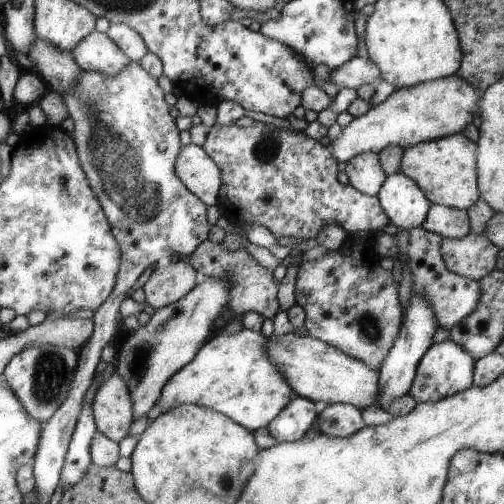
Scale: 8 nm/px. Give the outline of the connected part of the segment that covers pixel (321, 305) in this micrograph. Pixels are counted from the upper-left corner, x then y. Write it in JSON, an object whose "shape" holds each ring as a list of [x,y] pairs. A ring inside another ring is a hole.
{"shape":[[[358,234],[347,237],[351,241],[341,250],[300,266],[297,302],[307,310],[307,330],[313,338],[381,371],[404,323],[399,284],[395,284],[392,271],[383,270],[382,258],[370,246],[372,239],[361,239]]]}

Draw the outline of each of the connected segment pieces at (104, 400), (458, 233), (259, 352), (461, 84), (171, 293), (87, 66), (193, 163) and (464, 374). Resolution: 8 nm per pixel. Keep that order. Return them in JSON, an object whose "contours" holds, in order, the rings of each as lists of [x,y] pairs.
{"contours":[[[[117,372],[97,390],[94,415],[98,430],[115,442],[121,442],[133,426],[133,399],[129,385]]],[[[433,205],[422,227],[450,239],[463,238],[473,230],[467,209],[445,205]]],[[[247,328],[238,333],[217,331],[205,346],[201,347],[195,358],[173,375],[173,378],[164,386],[159,402],[161,410],[168,411],[177,405],[184,404],[201,405],[227,415],[253,432],[263,426],[267,427],[292,402],[293,396],[296,396],[296,392],[276,362],[268,356],[269,342],[271,342],[271,336],[267,337],[261,331],[256,332]]],[[[457,73],[414,87],[396,89],[381,104],[371,106],[364,115],[343,128],[337,140],[330,143],[330,149],[339,162],[349,162],[361,153],[380,153],[390,144],[407,150],[425,141],[462,133],[477,114],[480,116],[484,92]]],[[[189,260],[165,261],[150,274],[142,286],[147,293],[146,302],[162,309],[185,298],[202,280],[202,276]]],[[[93,31],[71,52],[84,71],[119,74],[132,60],[107,33]]],[[[192,143],[185,145],[176,160],[176,173],[206,205],[219,204],[224,174],[205,148]]],[[[450,338],[435,343],[425,353],[422,362],[418,364],[410,395],[420,403],[426,403],[427,401],[436,403],[439,399],[463,392],[474,385],[476,362],[477,360],[473,354]]]]}

